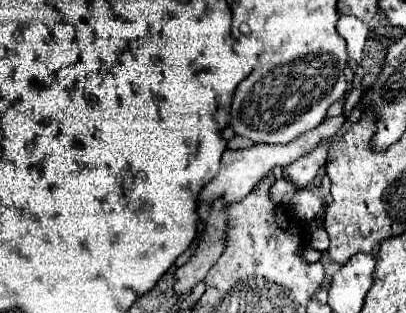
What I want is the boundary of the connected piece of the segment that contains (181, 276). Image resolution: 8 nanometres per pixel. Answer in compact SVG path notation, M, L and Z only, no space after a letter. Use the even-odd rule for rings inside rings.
M212 203L210 217L202 237L198 239L198 247L194 249L188 263L176 269L174 293L178 297L190 293L190 289L200 283L212 265L218 261L224 249L224 231L226 231L226 211L224 203Z

